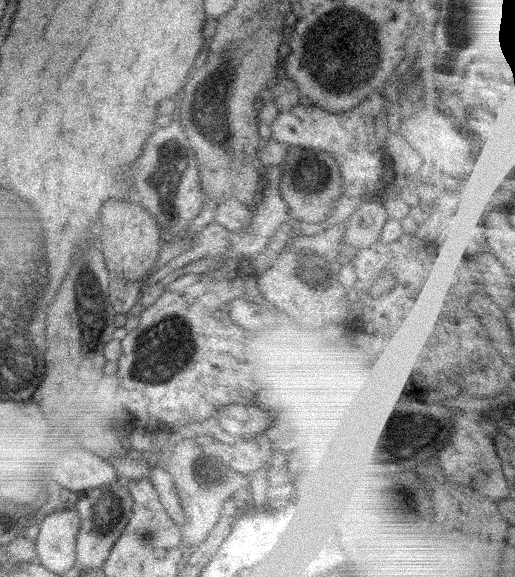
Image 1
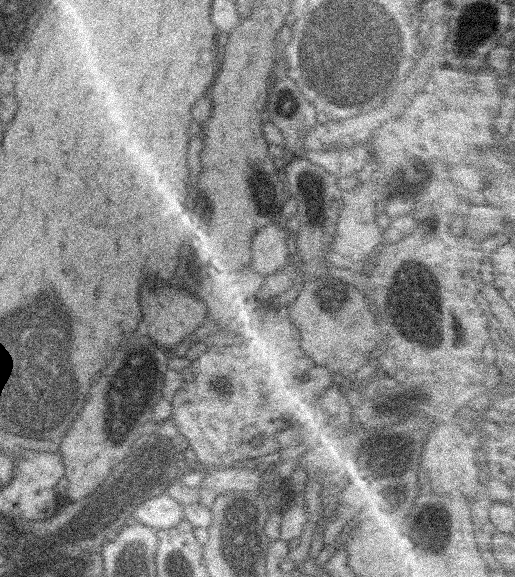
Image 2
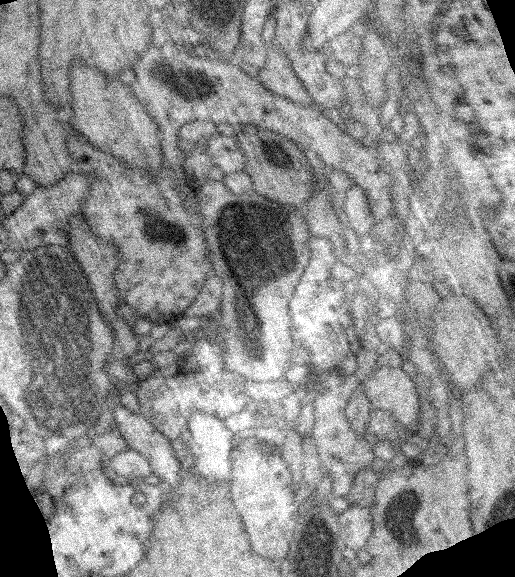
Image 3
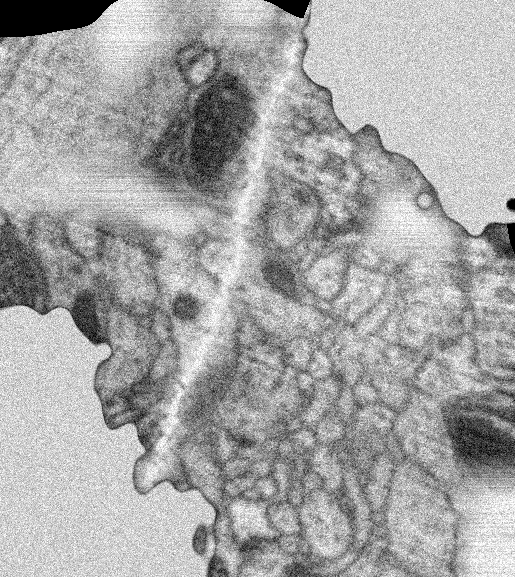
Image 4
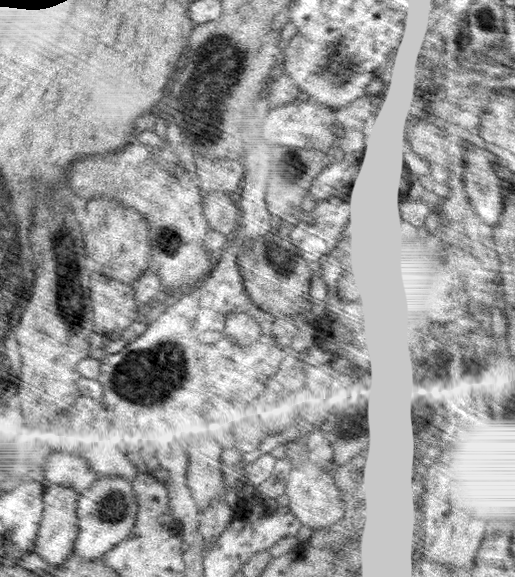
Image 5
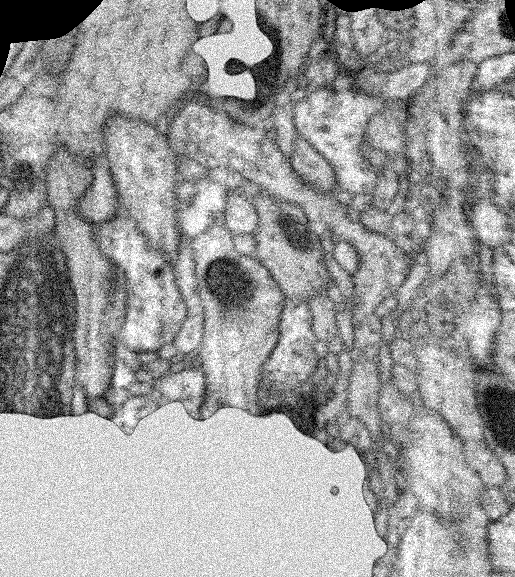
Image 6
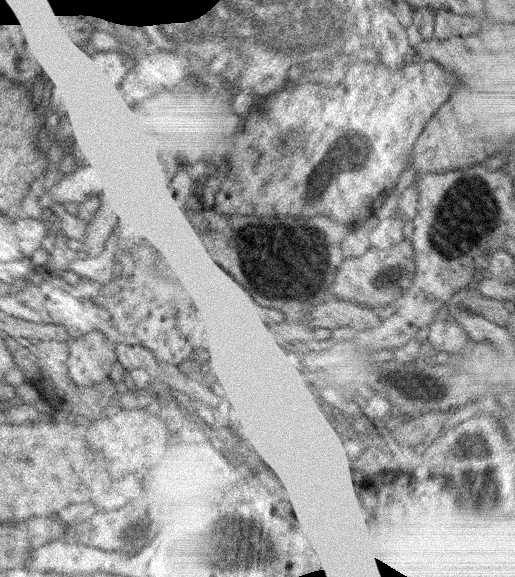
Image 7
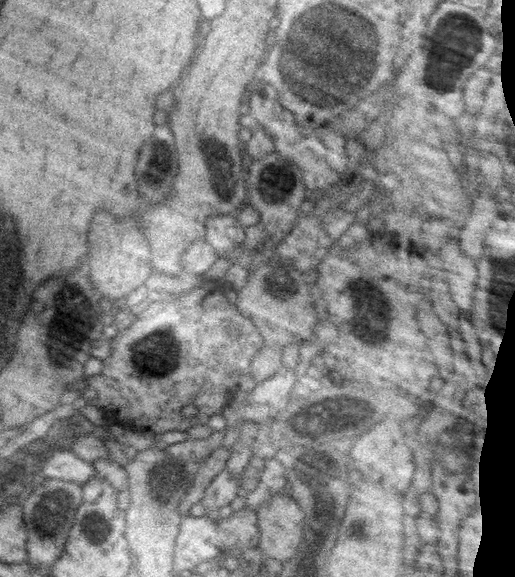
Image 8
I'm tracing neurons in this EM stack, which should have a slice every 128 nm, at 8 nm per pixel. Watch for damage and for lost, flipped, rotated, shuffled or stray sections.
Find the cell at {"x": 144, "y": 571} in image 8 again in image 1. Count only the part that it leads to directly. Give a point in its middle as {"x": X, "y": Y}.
{"x": 200, "y": 481}

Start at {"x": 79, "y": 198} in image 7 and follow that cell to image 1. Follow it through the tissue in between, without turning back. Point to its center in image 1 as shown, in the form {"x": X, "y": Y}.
{"x": 103, "y": 513}

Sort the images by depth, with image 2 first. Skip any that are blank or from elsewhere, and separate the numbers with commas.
2, 8, 1, 5, 4, 6, 3, 7

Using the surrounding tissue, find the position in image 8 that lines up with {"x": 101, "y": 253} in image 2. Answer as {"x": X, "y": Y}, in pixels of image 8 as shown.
{"x": 53, "y": 210}

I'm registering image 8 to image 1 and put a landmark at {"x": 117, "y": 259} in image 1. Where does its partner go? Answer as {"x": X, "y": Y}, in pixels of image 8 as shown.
{"x": 101, "y": 256}

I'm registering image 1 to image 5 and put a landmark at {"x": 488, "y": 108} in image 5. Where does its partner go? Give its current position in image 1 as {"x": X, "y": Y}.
{"x": 464, "y": 93}

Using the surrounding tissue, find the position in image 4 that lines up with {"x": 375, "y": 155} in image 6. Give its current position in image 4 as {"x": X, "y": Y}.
{"x": 349, "y": 177}

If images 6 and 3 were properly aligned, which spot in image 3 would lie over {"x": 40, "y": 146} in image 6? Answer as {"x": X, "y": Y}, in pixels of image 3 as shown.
{"x": 25, "y": 139}

